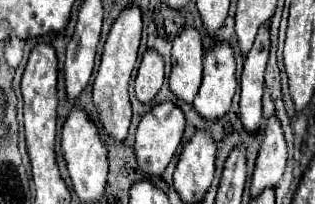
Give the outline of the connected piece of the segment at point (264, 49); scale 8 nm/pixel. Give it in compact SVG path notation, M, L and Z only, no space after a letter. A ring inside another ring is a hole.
M261 25L251 51L245 55L241 75L241 121L245 125L245 131L249 133L255 133L261 125L263 73L269 59L269 49L269 25Z

